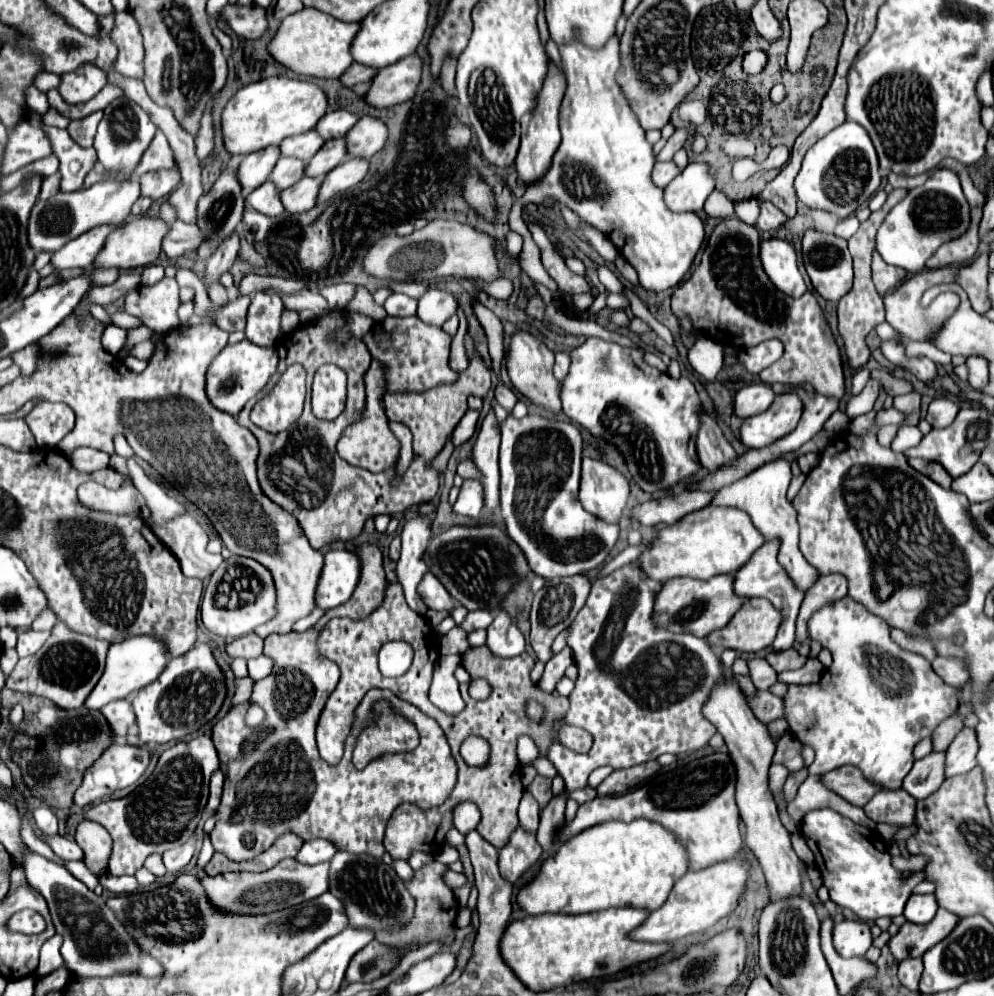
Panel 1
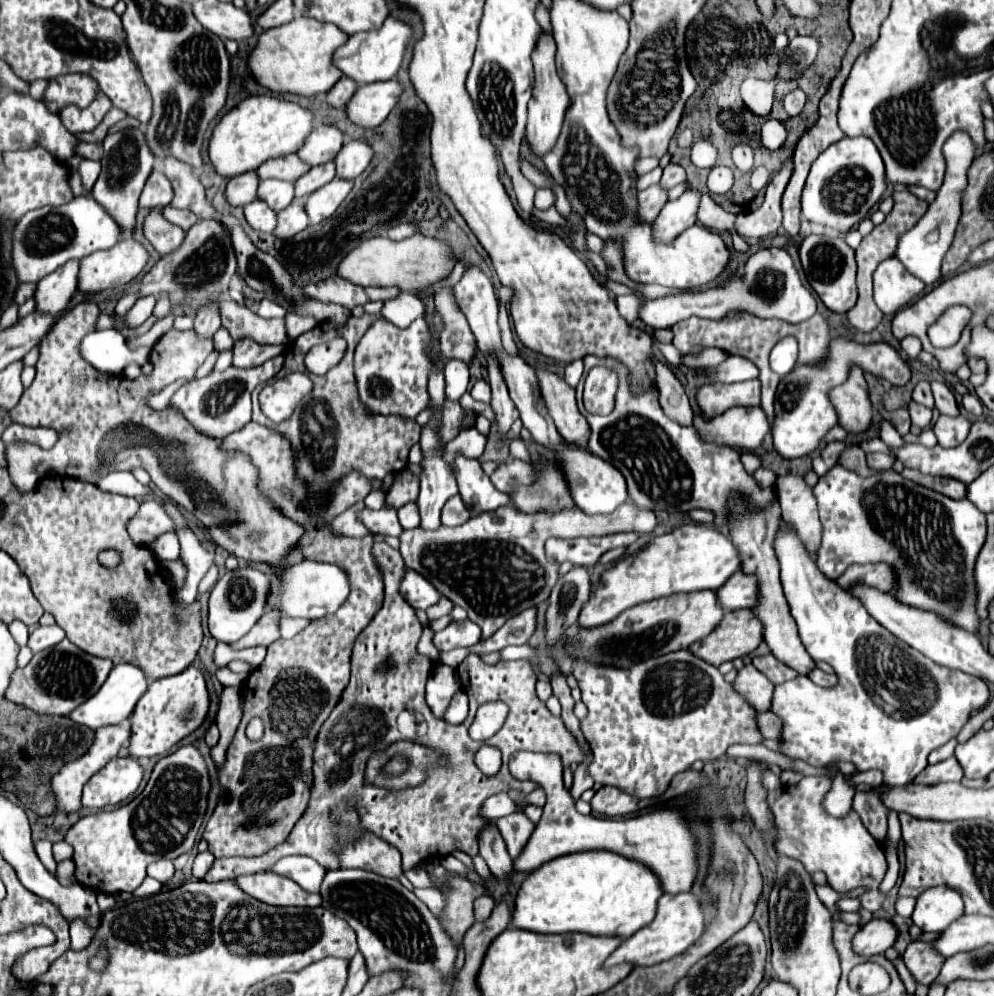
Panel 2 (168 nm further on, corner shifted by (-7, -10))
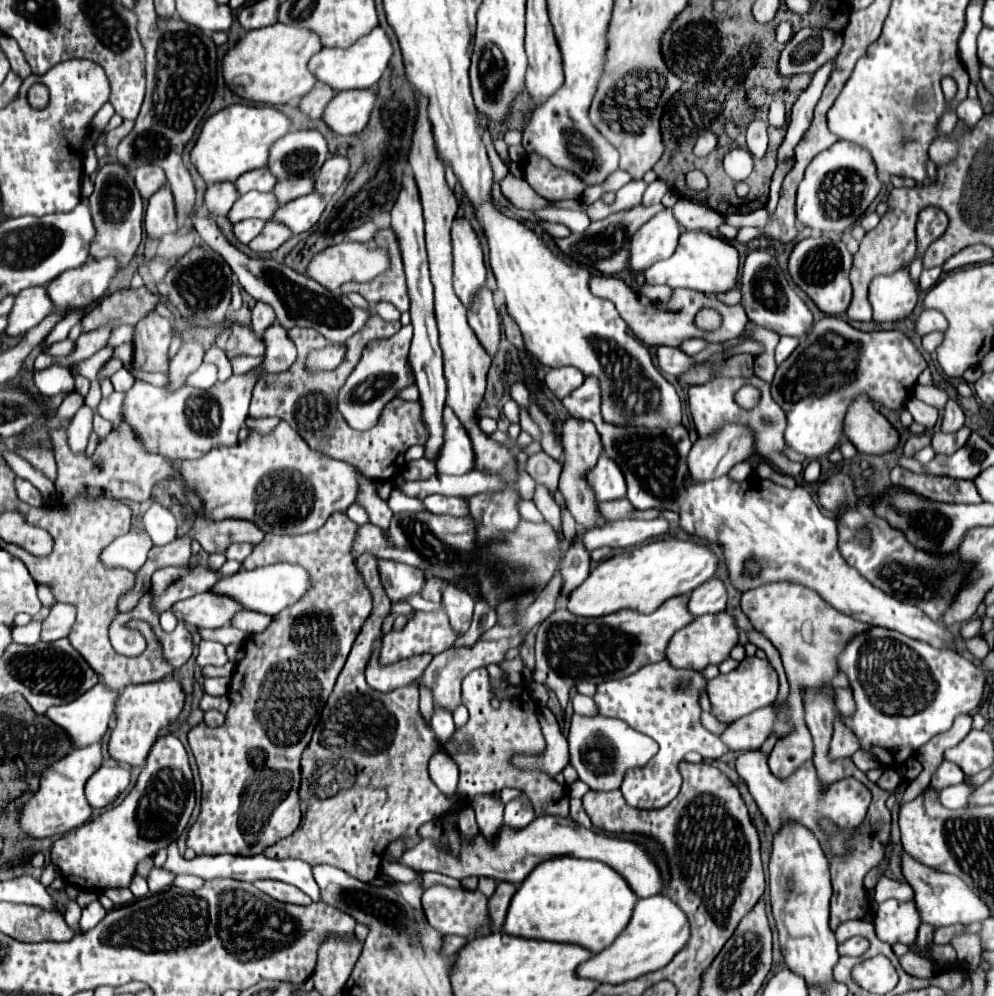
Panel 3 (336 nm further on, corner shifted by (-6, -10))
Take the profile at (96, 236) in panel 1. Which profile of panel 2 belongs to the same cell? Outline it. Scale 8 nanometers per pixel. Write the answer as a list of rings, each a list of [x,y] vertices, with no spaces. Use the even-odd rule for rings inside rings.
[[[69,260],[63,268],[55,270],[51,276],[39,280],[35,290],[37,310],[39,312],[55,312],[59,316],[79,284],[79,260]]]

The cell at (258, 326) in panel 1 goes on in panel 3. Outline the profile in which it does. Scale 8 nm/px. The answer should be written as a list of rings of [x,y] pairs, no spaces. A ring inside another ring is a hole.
[[[256,302],[256,306],[252,308],[252,330],[258,332],[258,334],[262,334],[268,326],[272,326],[274,320],[276,320],[276,314],[270,308],[270,304]]]

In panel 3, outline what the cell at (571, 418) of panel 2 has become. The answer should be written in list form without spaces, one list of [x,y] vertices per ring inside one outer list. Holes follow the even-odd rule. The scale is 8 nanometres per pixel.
[[[568,418],[562,426],[562,448],[564,448],[564,468],[562,468],[562,476],[560,476],[560,492],[566,500],[566,506],[570,510],[570,514],[574,516],[574,520],[578,522],[580,528],[584,530],[592,530],[596,526],[600,526],[604,520],[598,512],[598,500],[594,498],[594,488],[586,482],[586,474],[594,468],[594,464],[598,462],[600,454],[602,454],[602,442],[600,442],[600,434],[594,428],[592,422],[582,422],[576,418]]]

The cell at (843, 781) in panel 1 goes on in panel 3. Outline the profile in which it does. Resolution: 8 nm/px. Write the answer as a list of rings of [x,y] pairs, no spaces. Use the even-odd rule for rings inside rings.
[[[958,784],[958,786],[950,786],[950,788],[944,788],[938,792],[938,798],[940,802],[946,806],[946,808],[966,808],[968,806],[968,796],[970,796],[972,788],[968,784]]]

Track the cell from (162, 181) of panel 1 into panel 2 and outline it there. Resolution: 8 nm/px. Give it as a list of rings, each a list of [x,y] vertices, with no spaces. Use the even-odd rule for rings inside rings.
[[[155,168],[143,188],[141,200],[139,200],[139,210],[153,210],[157,206],[167,206],[173,200],[173,188],[167,180],[167,176],[163,176],[163,172],[159,168]]]

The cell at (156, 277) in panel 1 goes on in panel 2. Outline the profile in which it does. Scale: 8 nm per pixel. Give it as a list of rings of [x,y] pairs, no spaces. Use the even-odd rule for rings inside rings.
[[[163,292],[163,294],[159,294],[159,296],[157,296],[157,306],[155,306],[153,314],[155,314],[157,318],[163,318],[163,316],[167,316],[169,312],[171,312],[171,304],[169,304],[169,294],[167,294],[167,292]]]

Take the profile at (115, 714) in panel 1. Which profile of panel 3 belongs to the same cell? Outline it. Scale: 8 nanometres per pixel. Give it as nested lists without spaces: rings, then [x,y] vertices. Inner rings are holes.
[[[100,742],[92,744],[90,748],[74,750],[50,768],[46,768],[40,776],[40,788],[30,794],[30,798],[24,802],[24,806],[18,812],[18,824],[30,838],[50,838],[50,836],[62,836],[78,826],[82,826],[90,816],[92,808],[84,796],[84,784],[86,780],[102,766],[102,748]]]

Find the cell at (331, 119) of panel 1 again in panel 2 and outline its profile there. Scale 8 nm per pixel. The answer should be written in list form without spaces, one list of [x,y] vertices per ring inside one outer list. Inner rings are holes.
[[[317,124],[315,132],[311,132],[311,136],[305,140],[303,148],[297,154],[303,156],[303,160],[307,160],[307,164],[311,166],[325,164],[327,160],[335,160],[335,156],[343,148],[343,142],[345,134],[339,128]]]

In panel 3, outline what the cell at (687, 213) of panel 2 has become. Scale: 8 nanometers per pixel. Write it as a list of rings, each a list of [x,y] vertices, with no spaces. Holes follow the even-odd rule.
[[[668,208],[648,220],[630,242],[630,256],[626,270],[630,274],[640,274],[652,264],[670,258],[678,246],[680,226]]]

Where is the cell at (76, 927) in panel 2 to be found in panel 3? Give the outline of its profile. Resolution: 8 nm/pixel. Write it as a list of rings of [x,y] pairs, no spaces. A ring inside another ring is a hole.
[[[94,900],[92,904],[88,904],[88,906],[82,910],[82,918],[80,918],[80,926],[82,926],[82,930],[86,932],[86,930],[94,928],[104,916],[106,916],[104,906],[102,906],[98,900]]]

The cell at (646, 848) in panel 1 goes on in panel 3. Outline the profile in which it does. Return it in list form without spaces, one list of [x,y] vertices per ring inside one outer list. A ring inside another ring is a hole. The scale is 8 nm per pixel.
[[[554,858],[536,866],[516,890],[502,932],[532,940],[578,944],[592,954],[604,950],[630,922],[636,894],[610,866],[596,860]]]

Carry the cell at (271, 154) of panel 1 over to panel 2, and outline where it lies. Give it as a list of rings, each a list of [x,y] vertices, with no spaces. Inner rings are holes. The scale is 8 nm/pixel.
[[[245,172],[229,180],[225,194],[231,206],[245,206],[257,198],[257,188],[259,188],[257,172]]]

